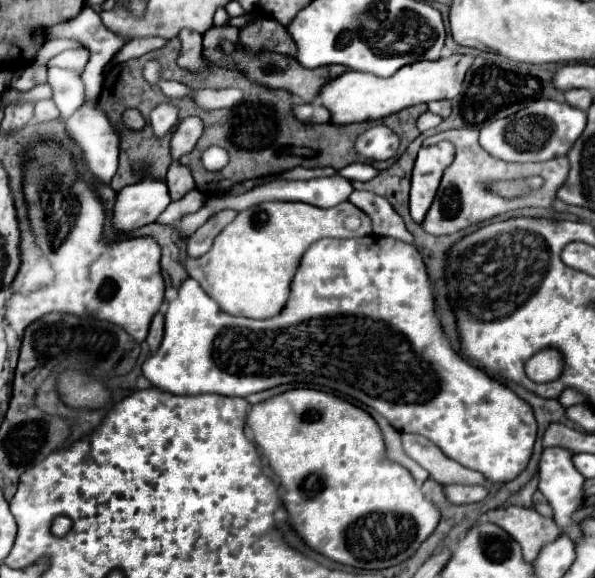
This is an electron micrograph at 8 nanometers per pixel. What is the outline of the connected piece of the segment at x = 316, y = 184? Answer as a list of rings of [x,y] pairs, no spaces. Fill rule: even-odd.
[[[321,177],[321,179],[311,179],[311,181],[273,181],[273,183],[265,183],[265,185],[259,185],[255,189],[251,189],[249,193],[245,195],[239,195],[239,197],[227,197],[227,199],[215,199],[215,201],[207,201],[197,213],[193,215],[185,215],[179,223],[175,223],[177,227],[177,233],[187,237],[191,235],[193,231],[197,231],[197,227],[201,227],[209,215],[221,211],[221,209],[235,209],[235,211],[243,211],[243,209],[249,209],[253,205],[259,205],[259,203],[265,203],[265,201],[303,201],[303,203],[309,203],[309,205],[315,205],[315,207],[323,207],[323,209],[329,209],[329,207],[335,207],[343,201],[349,199],[349,195],[353,193],[353,185],[351,181],[347,181],[345,177]]]

